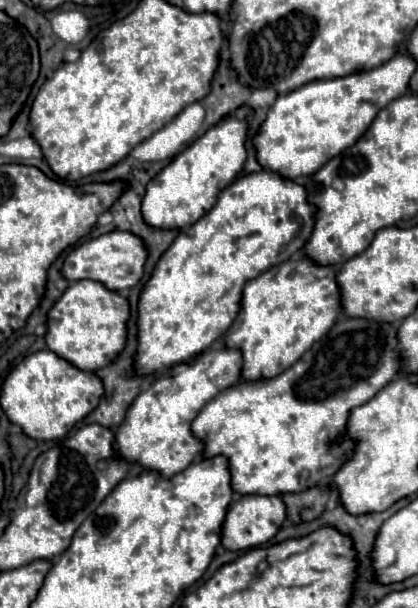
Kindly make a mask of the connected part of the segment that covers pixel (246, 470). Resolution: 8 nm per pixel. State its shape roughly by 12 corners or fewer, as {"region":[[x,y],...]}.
{"region":[[339,316],[275,380],[193,420],[233,492],[323,486],[353,408],[399,374],[397,328]]}

